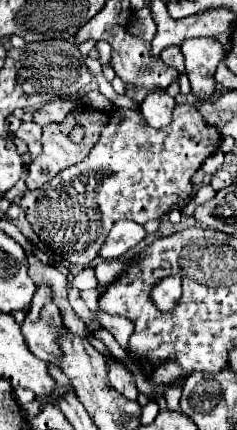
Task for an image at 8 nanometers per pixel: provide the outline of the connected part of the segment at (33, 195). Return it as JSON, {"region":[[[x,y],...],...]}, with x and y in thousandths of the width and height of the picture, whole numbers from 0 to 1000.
{"region":[[[789,237],[747,242],[730,256],[722,288],[671,302],[612,288],[612,274],[586,251],[485,251],[477,260],[485,265],[435,298],[418,330],[392,340],[384,358],[342,381],[291,386],[156,442],[114,442],[80,470],[173,563],[232,595],[333,619],[376,619],[409,600],[435,558],[451,553],[460,535],[494,512],[570,512],[578,521],[679,512],[722,488],[722,479],[797,465],[814,447],[806,409],[848,391],[857,372],[882,367],[932,335],[932,307],[907,293],[873,288],[865,274],[831,260],[831,251]]]}

